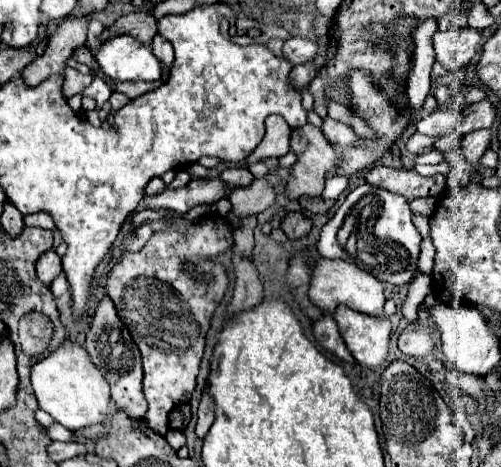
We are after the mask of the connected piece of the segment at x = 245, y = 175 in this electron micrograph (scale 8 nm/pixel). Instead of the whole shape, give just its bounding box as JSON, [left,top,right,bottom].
[220,167,254,190]

